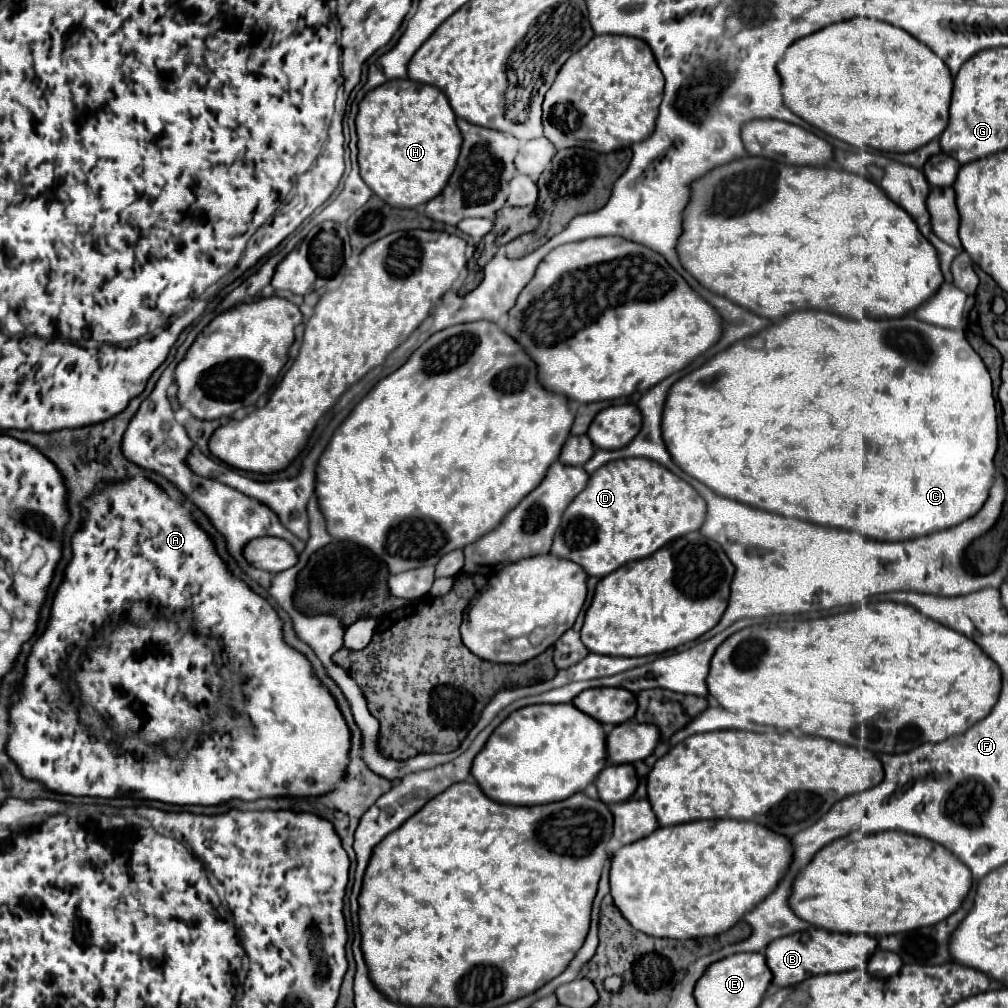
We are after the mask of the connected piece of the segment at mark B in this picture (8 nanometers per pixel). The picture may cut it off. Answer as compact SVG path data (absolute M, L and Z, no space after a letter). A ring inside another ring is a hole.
M810 927L806 931L786 935L776 939L766 947L766 963L774 973L774 985L792 987L800 981L820 975L820 973L840 973L850 971L864 965L878 947L878 939L870 935L854 935L854 933L832 933L826 929Z

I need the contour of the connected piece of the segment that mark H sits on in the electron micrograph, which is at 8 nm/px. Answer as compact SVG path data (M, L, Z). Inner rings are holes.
M394 79L366 93L358 105L356 133L360 175L392 207L418 207L436 197L448 183L462 145L446 95L412 79Z

